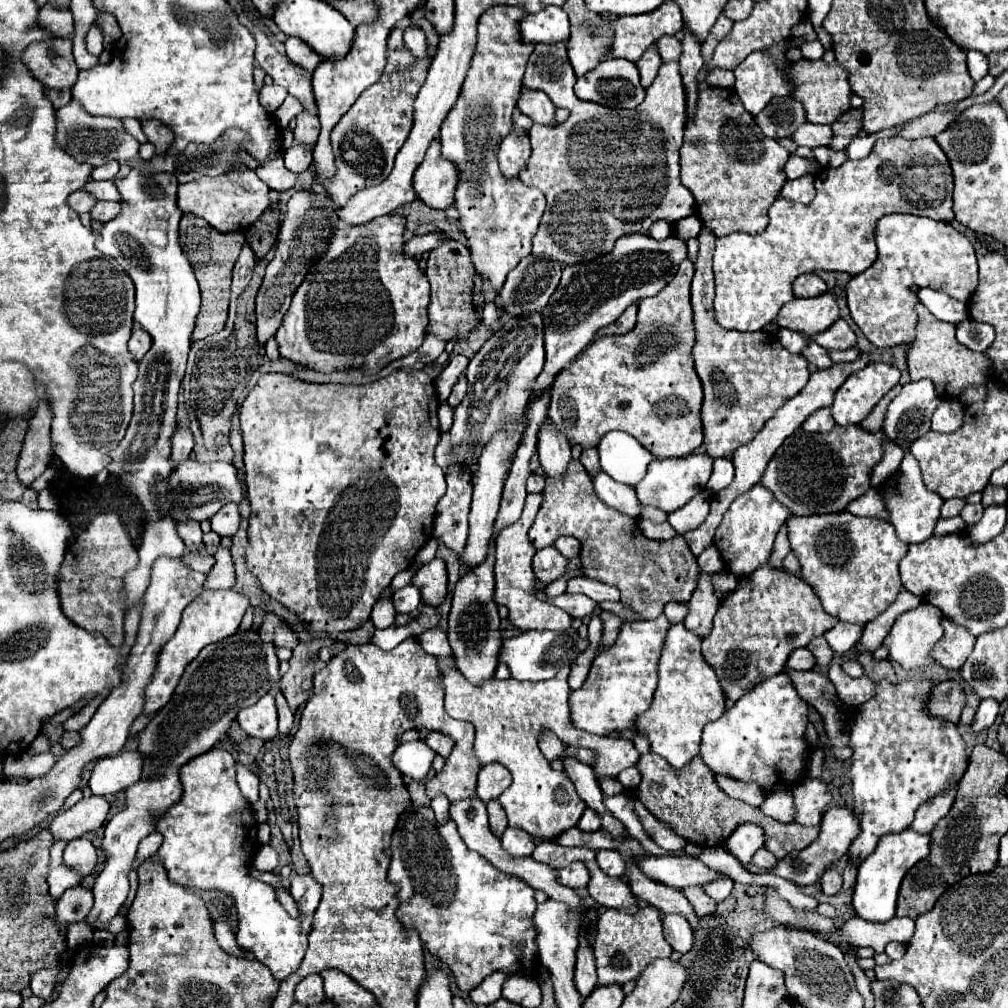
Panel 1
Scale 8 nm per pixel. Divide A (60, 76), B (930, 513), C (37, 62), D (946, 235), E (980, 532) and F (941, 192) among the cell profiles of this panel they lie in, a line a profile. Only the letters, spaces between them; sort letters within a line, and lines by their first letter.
A C
B
D
E
F

